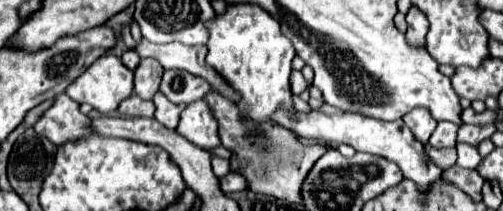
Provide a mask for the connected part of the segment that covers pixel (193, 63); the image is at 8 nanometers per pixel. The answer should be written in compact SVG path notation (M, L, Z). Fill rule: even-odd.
M143 40L141 44L137 44L135 48L139 52L141 58L155 58L159 60L165 68L179 68L179 70L187 70L199 78L205 78L211 86L211 90L217 90L223 94L223 98L229 98L231 102L239 102L239 94L235 94L231 90L231 86L227 86L227 82L223 82L223 78L219 78L219 72L211 70L211 66L207 66L205 62L205 46L185 46L181 42L171 42L171 44L151 44L147 40Z

